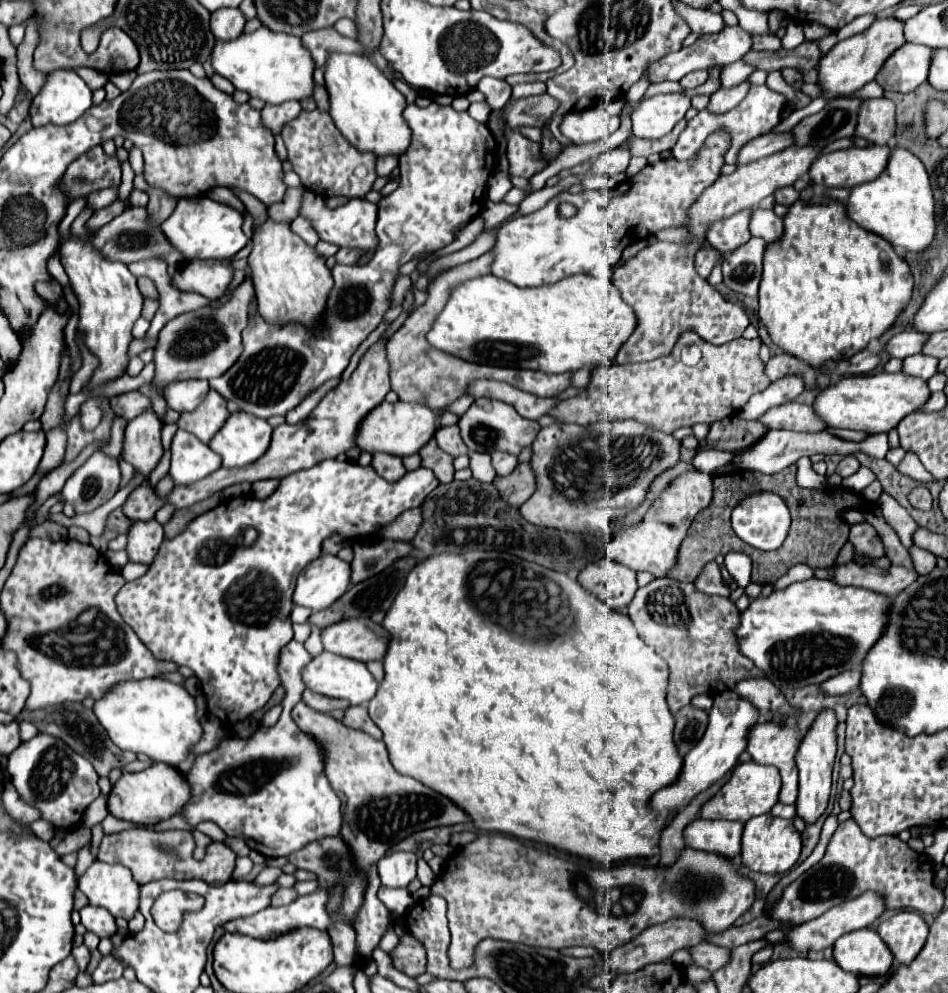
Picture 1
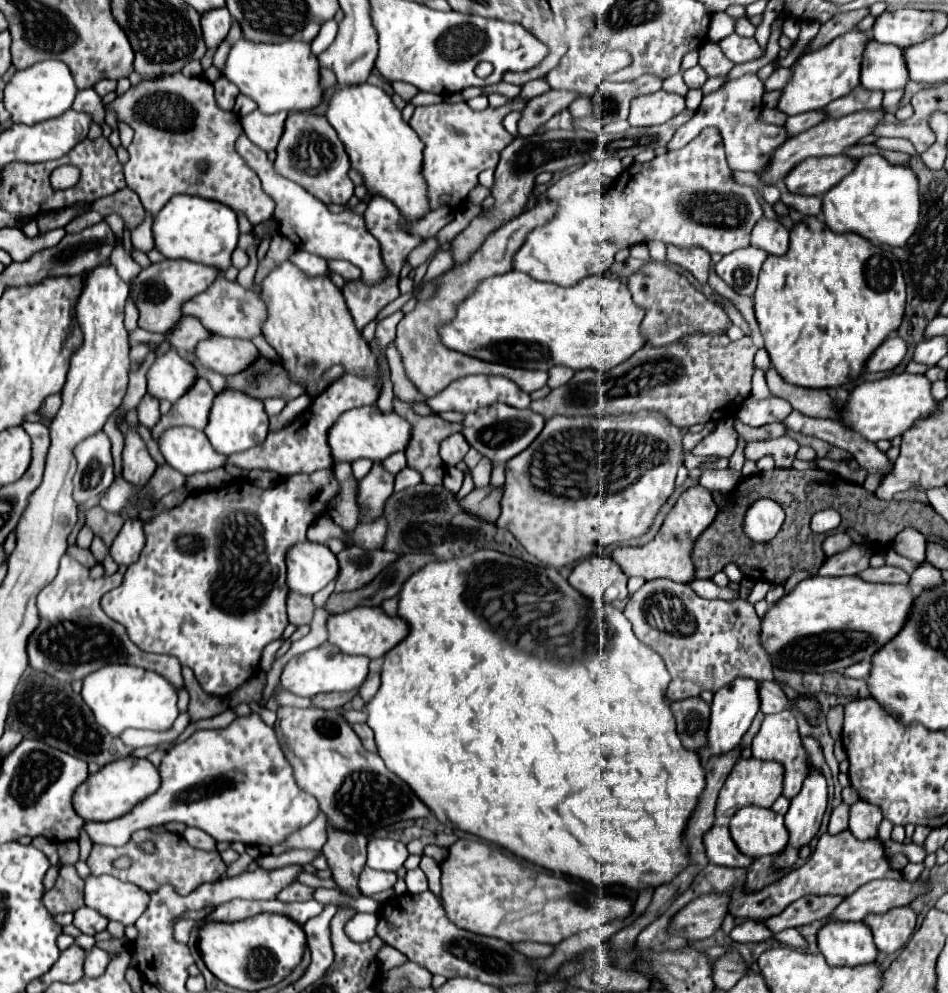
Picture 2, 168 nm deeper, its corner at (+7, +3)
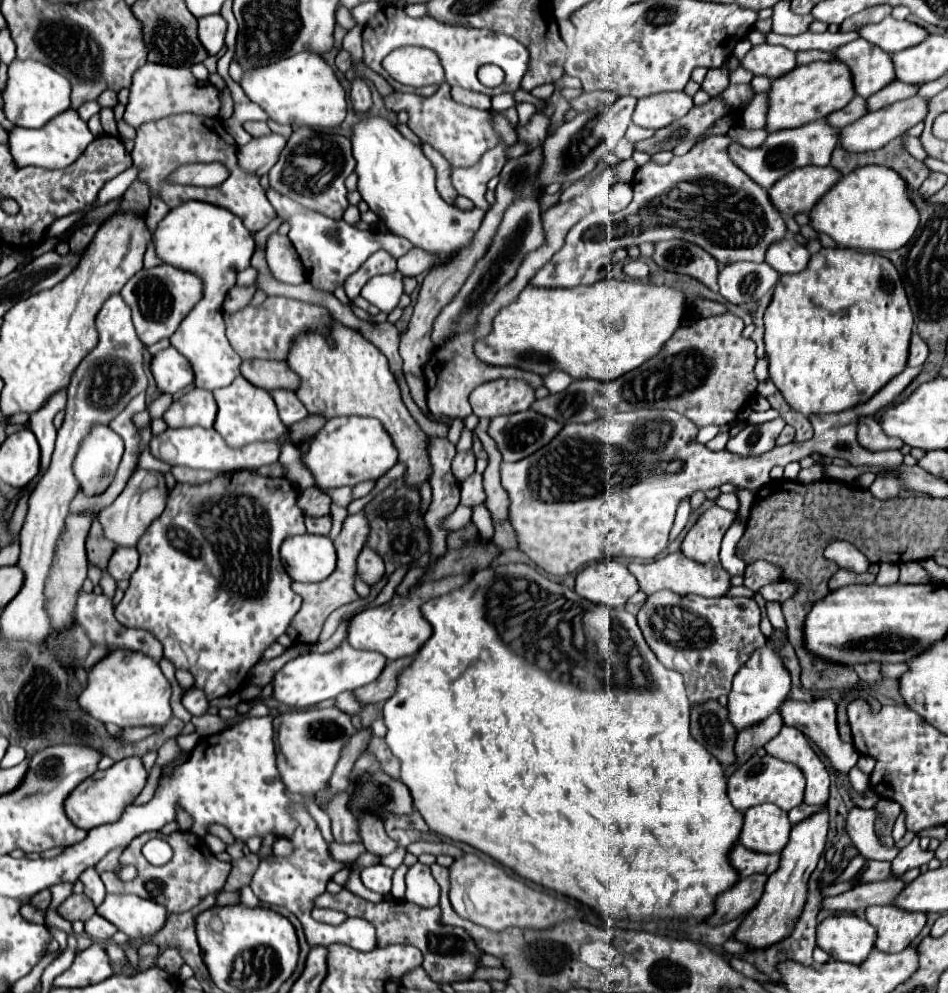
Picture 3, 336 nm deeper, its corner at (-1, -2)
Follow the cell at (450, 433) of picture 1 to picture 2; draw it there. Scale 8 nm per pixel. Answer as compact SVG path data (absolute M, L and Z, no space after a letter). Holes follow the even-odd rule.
M456 432L456 434L448 436L446 440L442 440L442 444L440 444L440 456L442 456L444 464L456 466L464 458L464 454L468 452L468 448L470 446L468 446L466 438Z

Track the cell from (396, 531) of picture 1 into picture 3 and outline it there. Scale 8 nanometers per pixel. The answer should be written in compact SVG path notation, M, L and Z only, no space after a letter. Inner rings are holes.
M366 547L366 549L362 549L362 553L358 555L356 575L358 575L364 583L374 585L374 581L378 581L378 577L384 575L384 561L382 561L380 555L376 555L370 547Z

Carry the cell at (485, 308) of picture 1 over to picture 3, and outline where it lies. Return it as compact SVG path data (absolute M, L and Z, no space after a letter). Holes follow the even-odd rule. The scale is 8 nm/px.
M602 279L594 285L580 285L572 289L538 289L528 285L514 303L500 309L494 317L492 333L474 345L478 359L490 365L512 365L538 375L550 369L562 369L574 379L614 381L620 375L640 367L654 357L662 345L680 327L688 301L682 291L666 285L646 285L632 279Z

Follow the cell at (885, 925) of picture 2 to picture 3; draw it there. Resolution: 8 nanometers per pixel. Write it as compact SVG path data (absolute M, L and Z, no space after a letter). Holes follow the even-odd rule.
M872 905L866 909L866 921L876 929L876 949L884 953L904 951L926 925L924 913L912 913L898 905Z

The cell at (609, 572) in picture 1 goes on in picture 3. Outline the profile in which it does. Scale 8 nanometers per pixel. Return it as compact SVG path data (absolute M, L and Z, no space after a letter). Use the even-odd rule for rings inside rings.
M596 561L576 575L576 593L608 609L624 607L636 591L636 579L618 561Z

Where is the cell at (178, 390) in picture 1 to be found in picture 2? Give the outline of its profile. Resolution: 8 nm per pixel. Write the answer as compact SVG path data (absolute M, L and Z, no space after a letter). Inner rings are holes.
M168 350L162 358L156 358L146 376L148 394L170 402L176 402L180 396L184 396L198 378L196 368L176 350Z

